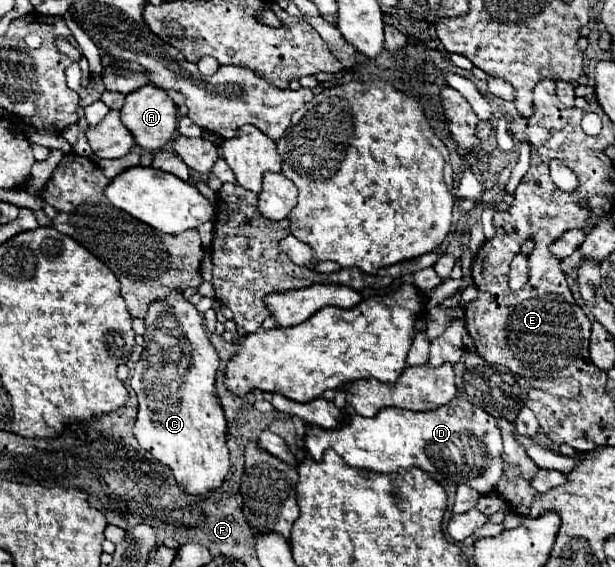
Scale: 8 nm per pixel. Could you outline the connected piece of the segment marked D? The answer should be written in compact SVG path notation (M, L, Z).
M454 397L448 405L426 413L384 407L376 417L354 415L338 429L326 431L310 425L304 447L316 461L322 459L326 449L334 449L350 467L380 473L398 473L398 469L420 467L438 481L452 479L454 485L464 483L480 495L488 495L496 489L504 467L502 437L496 419L462 397Z

